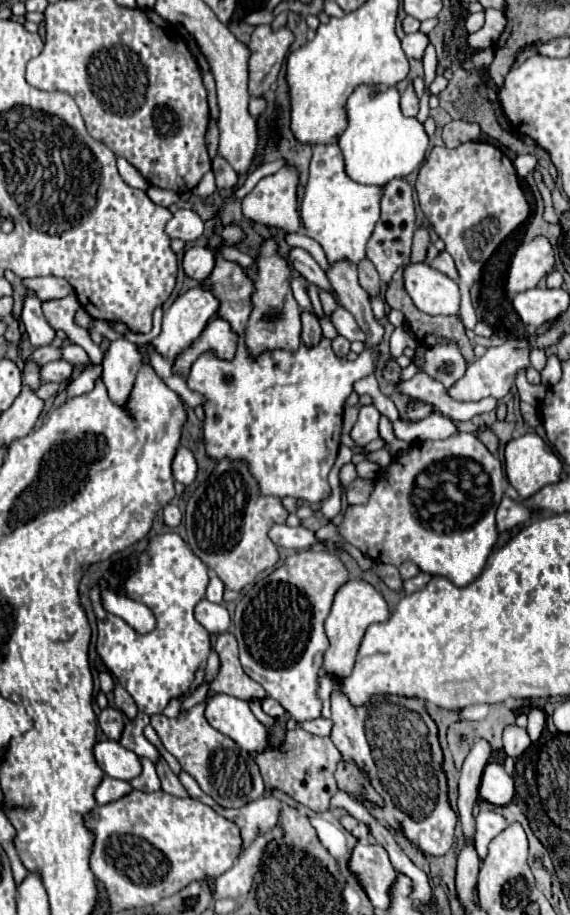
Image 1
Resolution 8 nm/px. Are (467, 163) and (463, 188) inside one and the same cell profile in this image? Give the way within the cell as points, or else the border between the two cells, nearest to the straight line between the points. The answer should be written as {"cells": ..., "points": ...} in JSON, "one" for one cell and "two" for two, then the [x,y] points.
{"cells":"one","points":[[468,176]]}

